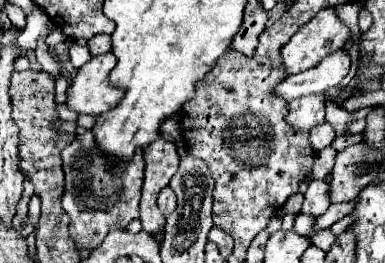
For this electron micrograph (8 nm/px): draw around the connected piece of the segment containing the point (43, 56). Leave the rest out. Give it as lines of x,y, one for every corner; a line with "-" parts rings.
46,36
40,38
40,42
37,44
35,50
36,58
39,64
41,65
43,71
50,74
50,76
56,80
60,75
60,67
57,62
51,57
48,52
48,46
45,43

